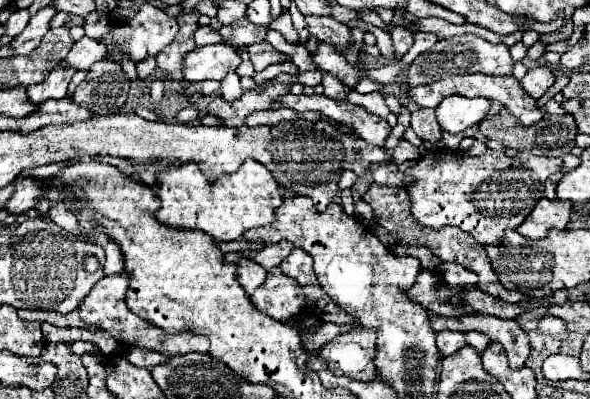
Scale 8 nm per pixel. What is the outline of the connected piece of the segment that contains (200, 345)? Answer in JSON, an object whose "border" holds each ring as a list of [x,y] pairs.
{"border":[[[124,272],[118,276],[106,276],[100,282],[94,284],[90,294],[82,300],[80,304],[80,318],[88,326],[96,326],[100,330],[110,332],[120,344],[128,346],[140,346],[148,348],[166,356],[176,356],[176,354],[188,354],[188,352],[208,352],[208,338],[204,336],[194,336],[194,334],[164,334],[158,326],[152,326],[150,322],[144,322],[140,316],[132,314],[124,302],[124,290],[128,290],[128,278],[124,278]]]}

